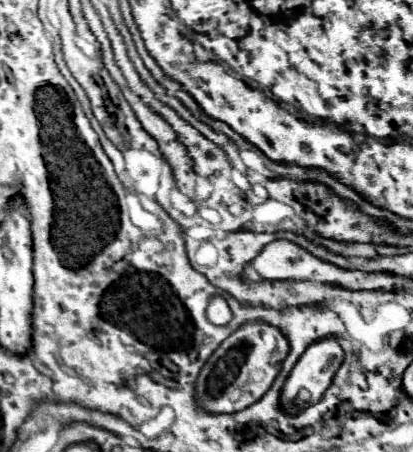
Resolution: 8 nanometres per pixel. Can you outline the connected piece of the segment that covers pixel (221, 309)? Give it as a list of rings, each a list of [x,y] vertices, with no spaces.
[[[213,297],[209,307],[207,307],[207,319],[215,325],[225,325],[225,323],[231,321],[231,317],[233,315],[231,315],[225,299],[223,297]]]

